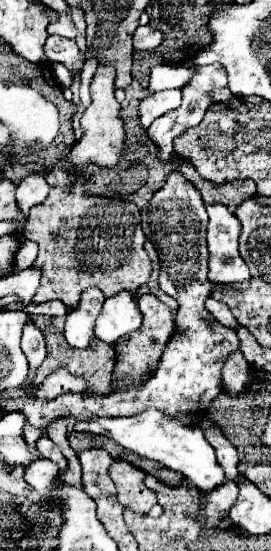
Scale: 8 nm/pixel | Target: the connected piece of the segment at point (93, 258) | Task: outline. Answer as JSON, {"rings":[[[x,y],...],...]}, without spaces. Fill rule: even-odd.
{"rings":[[[53,168],[47,172],[47,184],[49,184],[49,196],[39,206],[33,206],[27,216],[25,226],[25,238],[35,240],[39,244],[39,256],[35,260],[35,266],[43,268],[41,286],[37,294],[33,296],[33,302],[47,302],[47,300],[61,300],[69,310],[77,308],[77,302],[81,298],[81,290],[89,286],[97,286],[105,296],[115,296],[121,290],[135,292],[139,286],[149,282],[151,276],[151,260],[149,254],[143,248],[145,234],[141,230],[141,212],[133,202],[127,200],[115,200],[105,196],[89,196],[85,192],[87,176],[83,172],[77,172],[75,168]],[[53,234],[59,234],[63,242],[53,242]]]}

